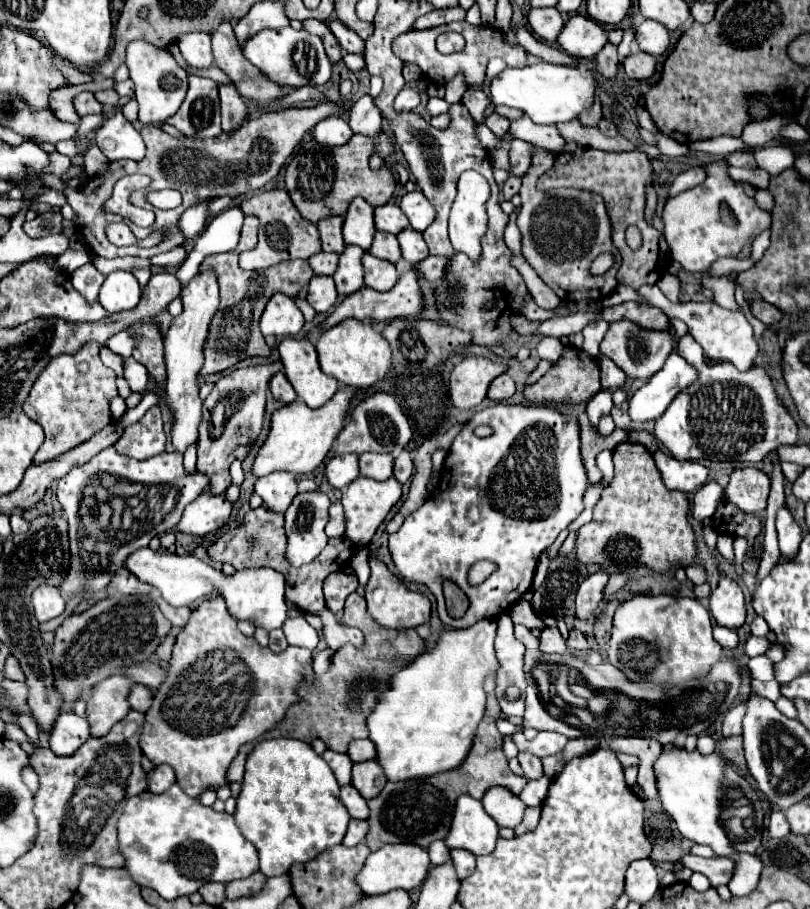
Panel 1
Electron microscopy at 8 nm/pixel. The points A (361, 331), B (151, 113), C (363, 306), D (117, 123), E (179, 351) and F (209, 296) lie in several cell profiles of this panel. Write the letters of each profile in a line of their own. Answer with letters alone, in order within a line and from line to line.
A
B
C
D
E F

